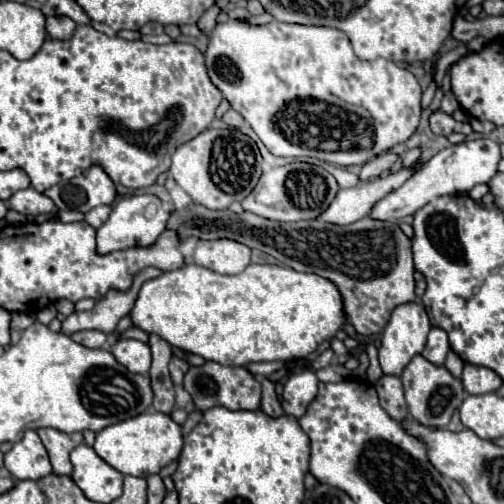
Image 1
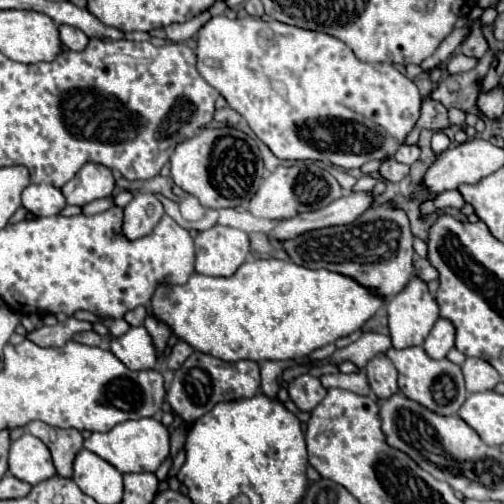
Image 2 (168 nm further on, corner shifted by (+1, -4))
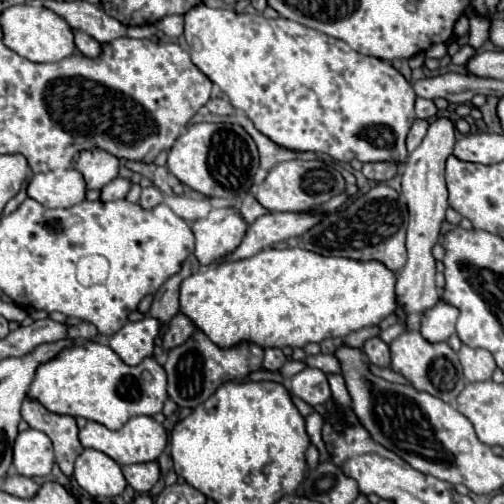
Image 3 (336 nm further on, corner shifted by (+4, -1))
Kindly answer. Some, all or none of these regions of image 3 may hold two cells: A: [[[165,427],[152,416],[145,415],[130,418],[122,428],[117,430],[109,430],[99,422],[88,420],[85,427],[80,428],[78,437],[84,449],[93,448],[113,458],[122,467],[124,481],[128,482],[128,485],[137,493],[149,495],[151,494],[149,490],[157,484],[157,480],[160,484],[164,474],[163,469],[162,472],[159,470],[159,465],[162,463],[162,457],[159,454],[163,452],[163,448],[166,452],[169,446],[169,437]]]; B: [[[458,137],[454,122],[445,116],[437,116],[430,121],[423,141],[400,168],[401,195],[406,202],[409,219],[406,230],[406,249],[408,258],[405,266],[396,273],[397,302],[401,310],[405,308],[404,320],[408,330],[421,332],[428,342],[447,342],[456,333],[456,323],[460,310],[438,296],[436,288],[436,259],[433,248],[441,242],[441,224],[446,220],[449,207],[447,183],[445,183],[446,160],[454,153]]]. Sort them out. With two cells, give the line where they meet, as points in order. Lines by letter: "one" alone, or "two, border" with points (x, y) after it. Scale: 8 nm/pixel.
A: two, border (160, 460), (152, 459), (150, 461), (123, 464), (121, 466)
B: two, border (440, 299), (420, 317), (418, 331)

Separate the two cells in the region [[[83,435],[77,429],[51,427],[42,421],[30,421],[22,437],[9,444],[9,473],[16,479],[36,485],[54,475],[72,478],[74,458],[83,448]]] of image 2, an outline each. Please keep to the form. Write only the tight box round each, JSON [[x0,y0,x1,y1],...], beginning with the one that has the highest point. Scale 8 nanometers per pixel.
[[25,421,83,478],[8,430,57,486]]

